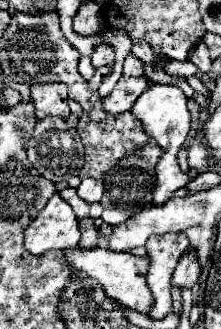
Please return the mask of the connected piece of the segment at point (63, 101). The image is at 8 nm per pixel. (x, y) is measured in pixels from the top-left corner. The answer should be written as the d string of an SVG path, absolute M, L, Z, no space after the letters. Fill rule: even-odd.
M35 83L31 85L31 101L35 103L37 117L47 115L59 115L69 117L69 97L67 97L67 85L63 83Z

